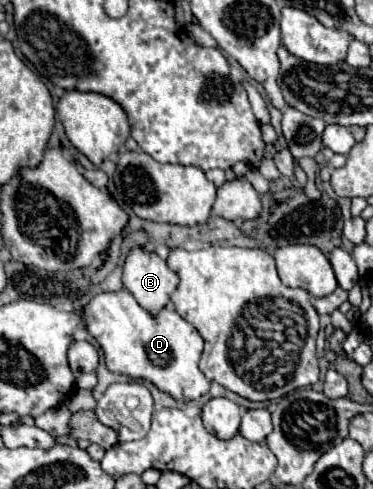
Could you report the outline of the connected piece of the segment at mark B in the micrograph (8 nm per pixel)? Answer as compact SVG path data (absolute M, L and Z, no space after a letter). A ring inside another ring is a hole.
M136 248L128 254L124 264L124 288L138 300L138 304L156 316L168 306L170 296L178 288L178 276L154 252Z

